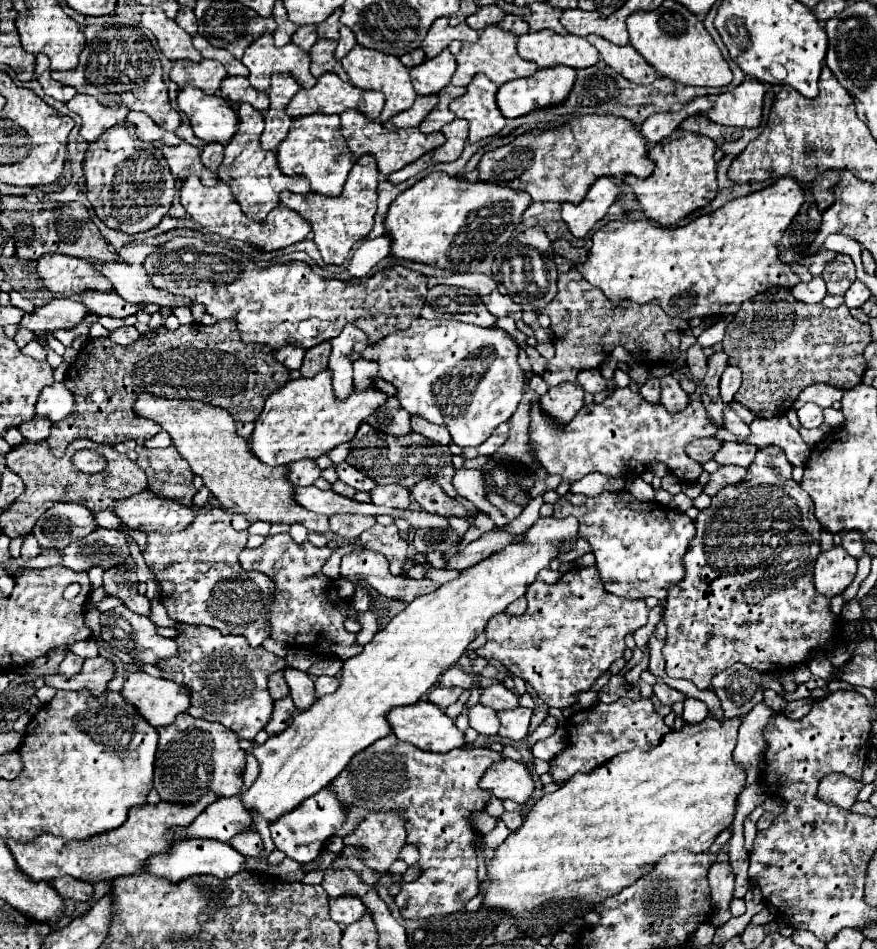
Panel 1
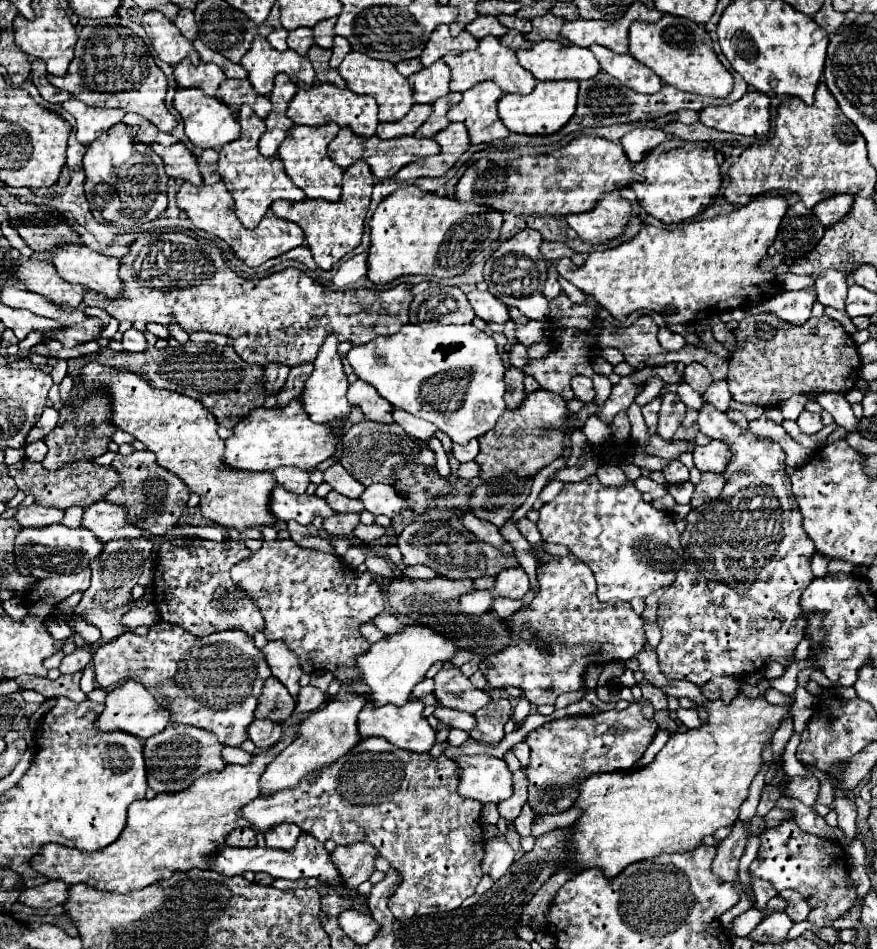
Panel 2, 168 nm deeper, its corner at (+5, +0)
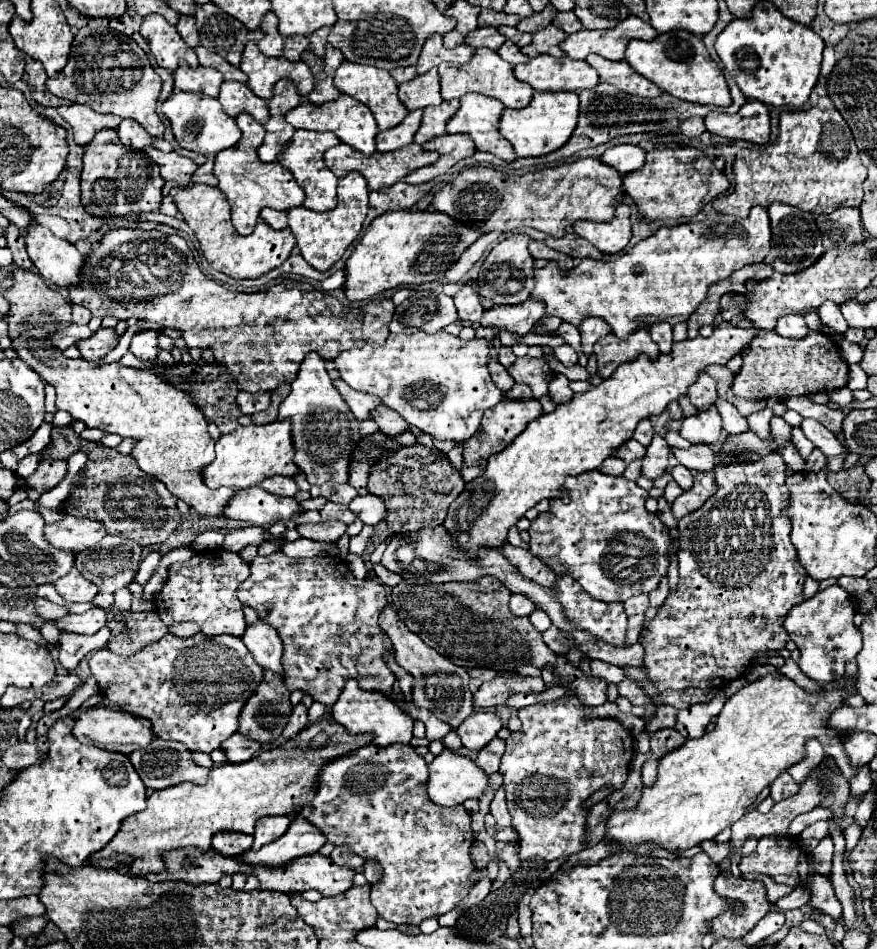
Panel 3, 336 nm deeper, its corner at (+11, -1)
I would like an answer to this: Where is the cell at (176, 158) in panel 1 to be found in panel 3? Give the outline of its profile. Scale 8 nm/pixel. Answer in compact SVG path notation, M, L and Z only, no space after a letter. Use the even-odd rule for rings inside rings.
M147 147L145 153L159 165L161 177L165 181L175 181L179 185L189 185L191 183L191 175L197 169L197 165L191 159L187 159L187 157L183 157L175 151L163 153L155 147Z

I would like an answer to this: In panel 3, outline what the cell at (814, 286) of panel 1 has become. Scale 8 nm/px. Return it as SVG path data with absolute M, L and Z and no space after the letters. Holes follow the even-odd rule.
M789 313L789 315L781 315L777 319L777 327L775 331L779 335L785 335L785 337L791 337L791 339L801 339L809 333L807 325L805 325L805 319L799 315L799 313Z

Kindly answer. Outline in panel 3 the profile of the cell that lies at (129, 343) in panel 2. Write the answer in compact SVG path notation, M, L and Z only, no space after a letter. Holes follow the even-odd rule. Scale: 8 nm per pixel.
M141 331L141 333L135 333L131 337L131 343L129 343L129 351L139 357L139 359L155 359L157 357L157 351L159 351L159 345L157 345L157 333L155 331Z

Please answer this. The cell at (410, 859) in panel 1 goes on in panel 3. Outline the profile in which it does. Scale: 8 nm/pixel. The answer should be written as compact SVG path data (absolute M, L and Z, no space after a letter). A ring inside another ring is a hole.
M335 847L329 857L331 857L337 865L351 867L351 869L363 869L363 865L365 865L365 861L363 861L359 855L351 853L347 847Z

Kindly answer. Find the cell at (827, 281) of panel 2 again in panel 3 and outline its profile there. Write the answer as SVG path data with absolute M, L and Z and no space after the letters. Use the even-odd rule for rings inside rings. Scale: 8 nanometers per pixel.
M823 301L823 305L819 307L817 313L819 313L821 321L823 321L825 325L833 327L837 333L845 333L845 331L849 329L849 325L847 325L847 321L843 319L837 303L833 303L833 301Z

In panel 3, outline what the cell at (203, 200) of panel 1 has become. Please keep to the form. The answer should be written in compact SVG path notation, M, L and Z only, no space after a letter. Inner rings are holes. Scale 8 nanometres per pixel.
M195 183L189 187L171 189L171 197L173 197L177 209L181 211L185 223L193 229L195 237L199 239L207 261L217 271L221 271L233 279L261 277L263 273L279 267L291 255L291 249L295 247L295 237L293 237L291 229L275 231L273 227L265 225L263 221L257 223L257 227L251 235L239 235L231 223L229 201L225 199L225 195L219 187Z

